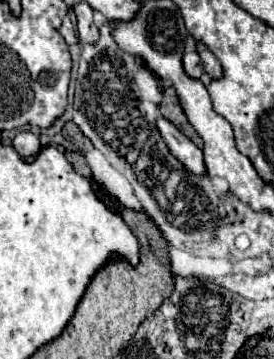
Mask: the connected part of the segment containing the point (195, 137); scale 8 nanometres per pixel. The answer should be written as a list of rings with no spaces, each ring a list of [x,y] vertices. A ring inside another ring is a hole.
[[[169,86],[169,88],[165,88],[163,90],[163,102],[161,102],[161,114],[169,120],[169,122],[173,122],[185,136],[189,136],[199,148],[203,148],[203,140],[199,138],[199,134],[193,130],[193,126],[187,122],[187,118],[185,118],[185,114],[183,114],[183,108],[181,108],[181,104],[179,104],[179,98],[177,98],[177,94],[175,94],[175,90]]]

